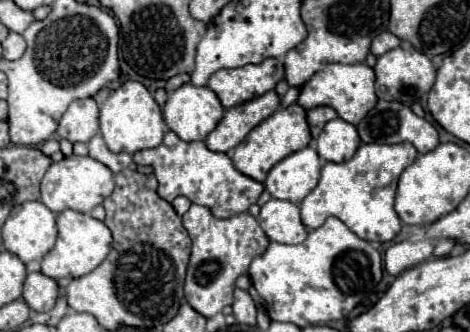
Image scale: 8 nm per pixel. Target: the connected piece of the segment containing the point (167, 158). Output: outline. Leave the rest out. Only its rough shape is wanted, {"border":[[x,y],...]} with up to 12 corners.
{"border":[[167,131],[133,155],[159,195],[185,195],[219,219],[247,211],[263,183],[227,153]]}

